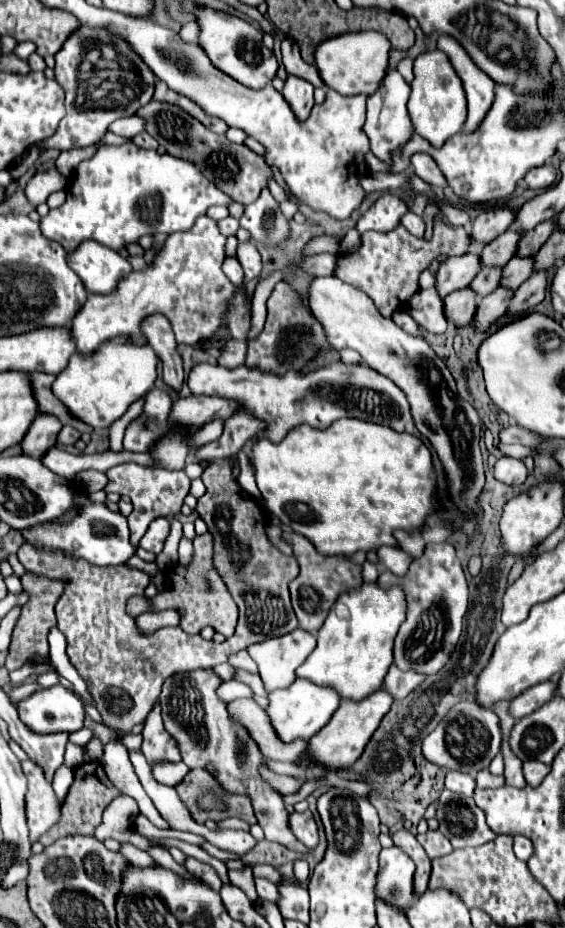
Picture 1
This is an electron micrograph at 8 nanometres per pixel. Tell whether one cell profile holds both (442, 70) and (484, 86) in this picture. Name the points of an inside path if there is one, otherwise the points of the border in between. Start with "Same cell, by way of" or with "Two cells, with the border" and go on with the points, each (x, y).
Two cells, with the border (435, 48), (442, 50), (449, 57), (453, 68), (455, 68), (463, 81), (468, 104), (468, 116), (462, 131)

